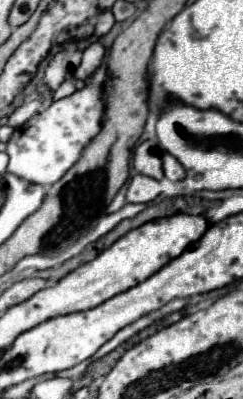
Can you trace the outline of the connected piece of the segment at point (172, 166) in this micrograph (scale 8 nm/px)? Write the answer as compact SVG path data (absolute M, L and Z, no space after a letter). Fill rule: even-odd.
M169 153L163 155L163 173L165 173L165 177L171 179L171 181L181 181L181 179L185 179L185 169L183 169L183 165L181 165L173 155L169 155Z

